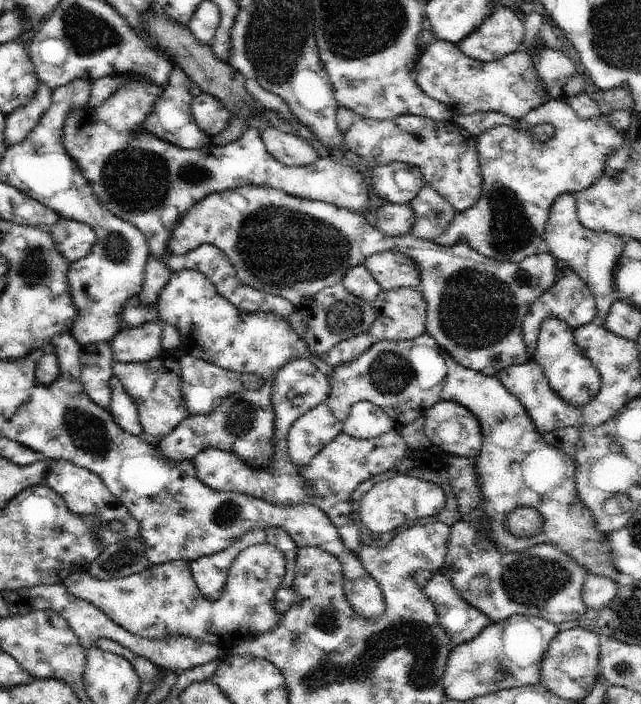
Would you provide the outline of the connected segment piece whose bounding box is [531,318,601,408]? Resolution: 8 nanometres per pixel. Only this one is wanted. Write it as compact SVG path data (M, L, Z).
M546 318L540 326L536 352L532 360L540 364L559 398L570 406L586 406L597 394L601 385L599 370L576 348L573 327L559 318Z

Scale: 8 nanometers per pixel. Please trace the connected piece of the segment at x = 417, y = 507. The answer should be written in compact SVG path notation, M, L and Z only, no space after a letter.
M399 475L376 483L365 492L355 508L362 522L372 532L384 534L398 528L406 520L418 520L431 516L434 518L445 506L444 491L432 481L420 480L407 475Z

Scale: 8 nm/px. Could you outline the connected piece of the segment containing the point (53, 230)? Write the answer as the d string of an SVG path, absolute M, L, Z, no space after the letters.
M61 218L47 229L56 244L56 250L69 265L86 258L97 241L97 234L88 224L75 220Z

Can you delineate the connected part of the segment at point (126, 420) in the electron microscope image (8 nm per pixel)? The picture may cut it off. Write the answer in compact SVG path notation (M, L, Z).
M116 375L111 376L109 386L111 389L110 413L113 415L113 419L126 432L139 435L142 432L142 426L140 426L134 399L126 393L124 386Z

